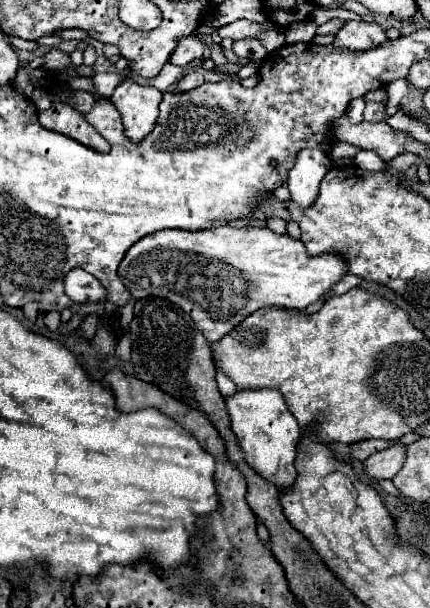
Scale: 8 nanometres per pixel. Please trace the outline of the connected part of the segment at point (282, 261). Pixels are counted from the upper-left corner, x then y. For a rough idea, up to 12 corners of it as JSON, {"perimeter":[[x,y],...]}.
{"perimeter":[[263,227],[163,229],[119,277],[209,343],[253,311],[303,311],[339,255]]}

